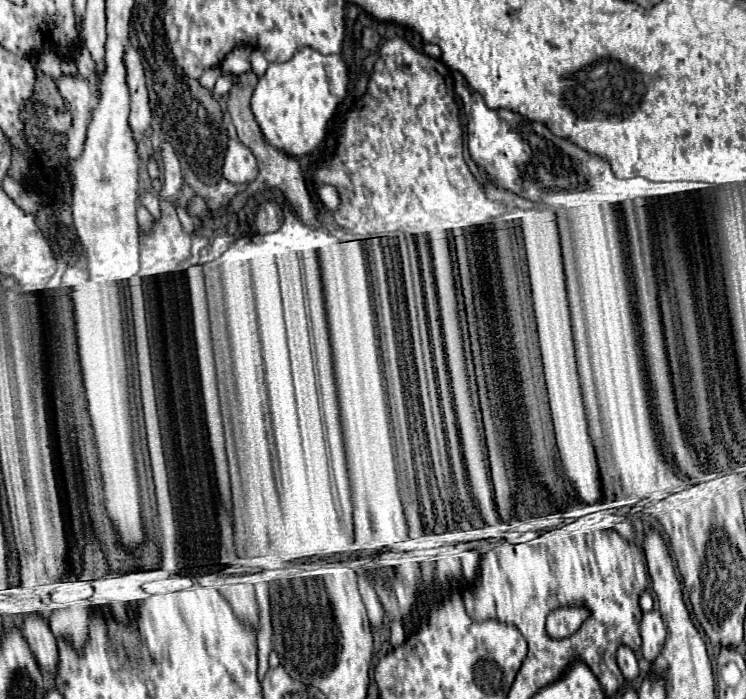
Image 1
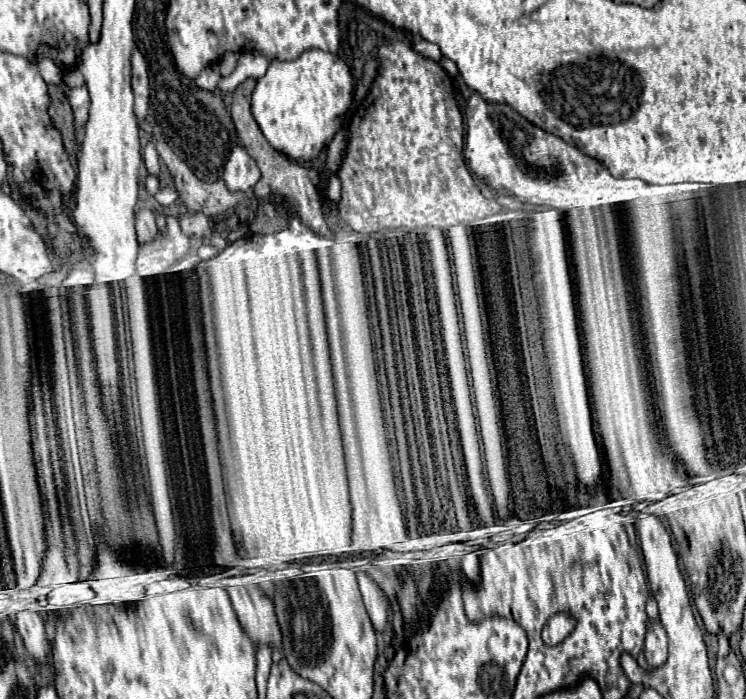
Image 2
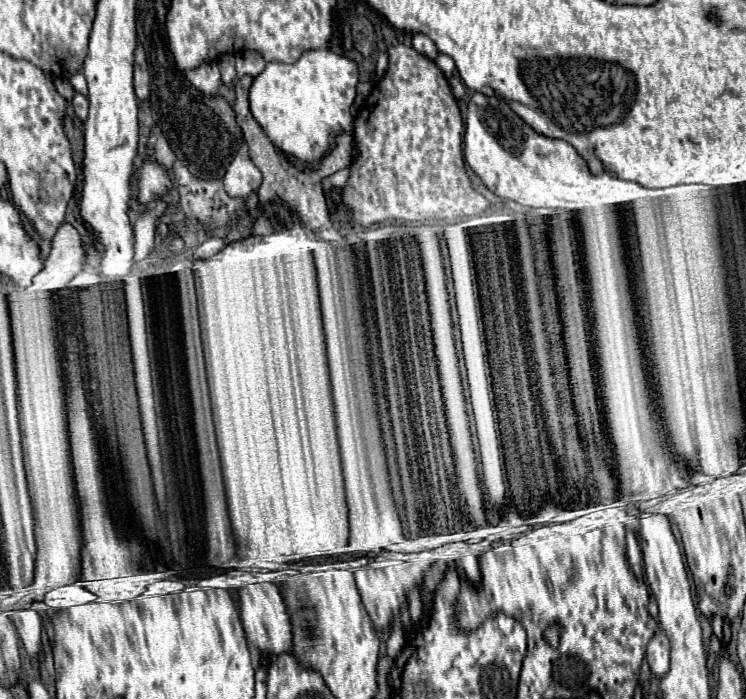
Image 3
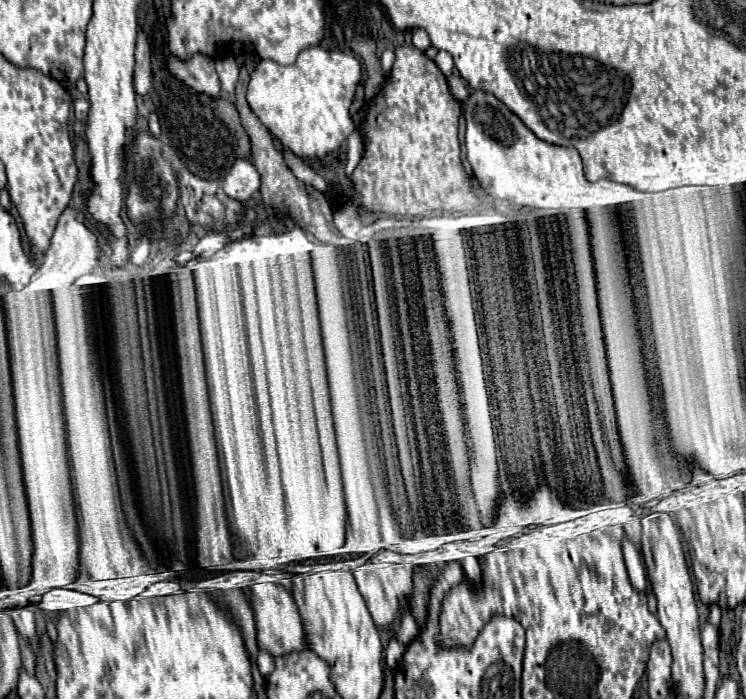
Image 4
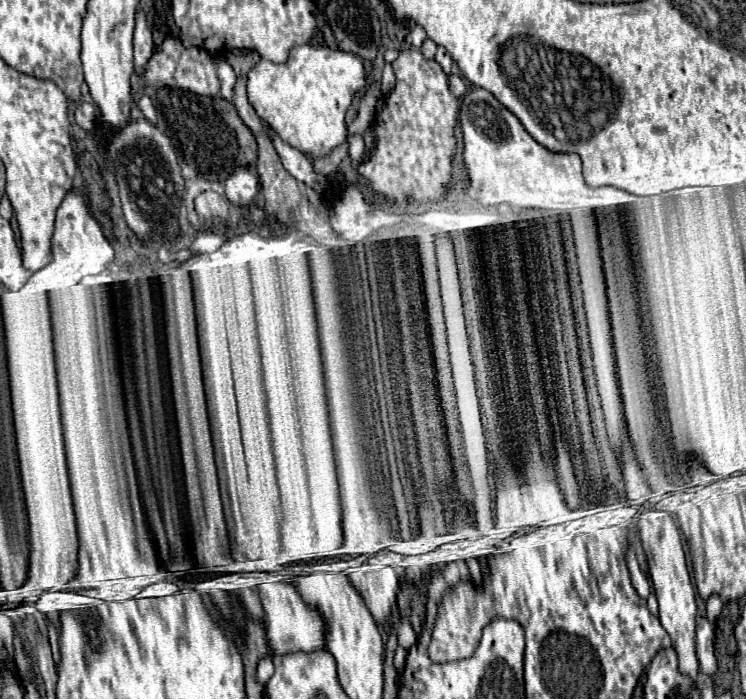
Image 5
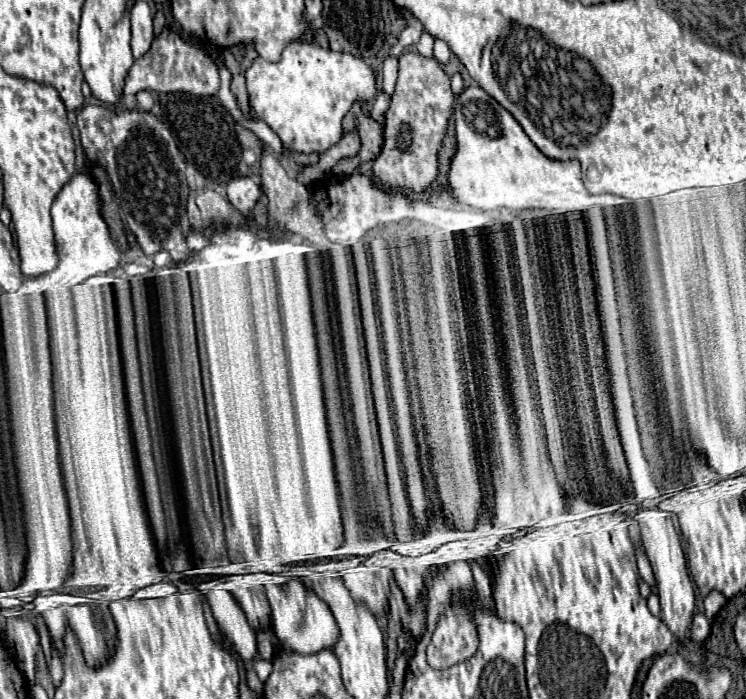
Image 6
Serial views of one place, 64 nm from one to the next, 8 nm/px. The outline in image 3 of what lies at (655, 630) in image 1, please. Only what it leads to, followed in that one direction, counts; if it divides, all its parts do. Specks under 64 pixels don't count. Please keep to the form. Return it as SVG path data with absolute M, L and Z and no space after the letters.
M662 630L656 632L648 642L646 660L656 676L664 676L668 672L668 638Z

